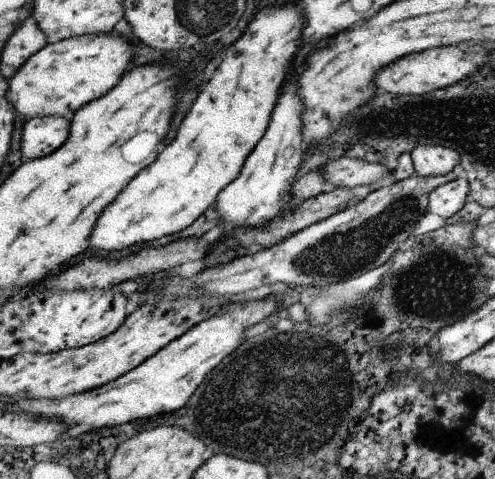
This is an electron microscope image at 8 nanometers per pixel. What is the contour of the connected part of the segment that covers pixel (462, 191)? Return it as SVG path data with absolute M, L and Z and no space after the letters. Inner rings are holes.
M459 176L453 182L435 188L429 194L427 212L433 212L445 220L463 208L467 194L469 194L469 182L463 176Z

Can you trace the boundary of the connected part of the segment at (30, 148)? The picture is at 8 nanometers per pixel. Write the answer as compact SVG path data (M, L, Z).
M63 116L31 118L21 130L21 154L27 160L51 154L67 140L69 122Z

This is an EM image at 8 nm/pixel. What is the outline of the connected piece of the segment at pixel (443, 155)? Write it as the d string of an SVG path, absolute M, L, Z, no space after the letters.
M417 146L411 152L411 162L413 162L415 174L423 178L447 176L461 164L457 152L443 146Z

